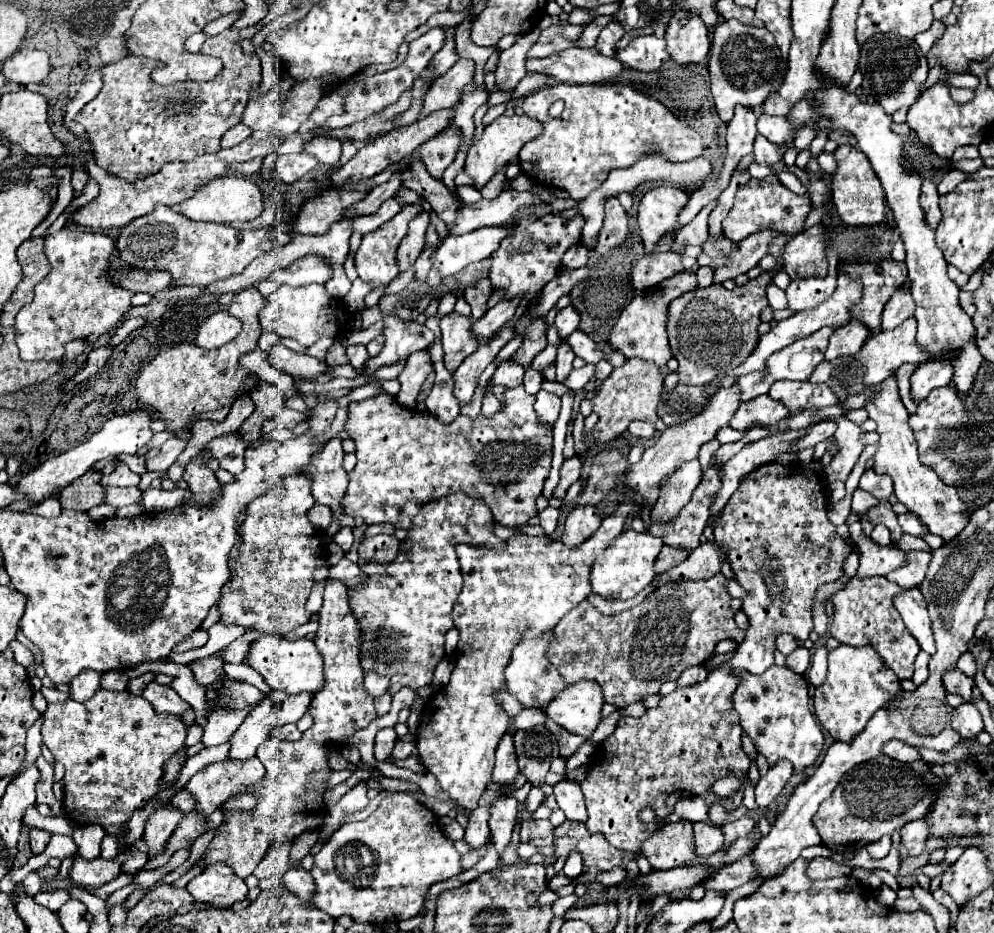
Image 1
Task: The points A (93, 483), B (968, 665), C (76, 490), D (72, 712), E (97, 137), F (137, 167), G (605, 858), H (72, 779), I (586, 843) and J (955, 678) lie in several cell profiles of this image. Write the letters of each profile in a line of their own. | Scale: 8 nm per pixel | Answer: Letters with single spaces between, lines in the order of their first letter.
A C
B
D H
E F
G I
J

